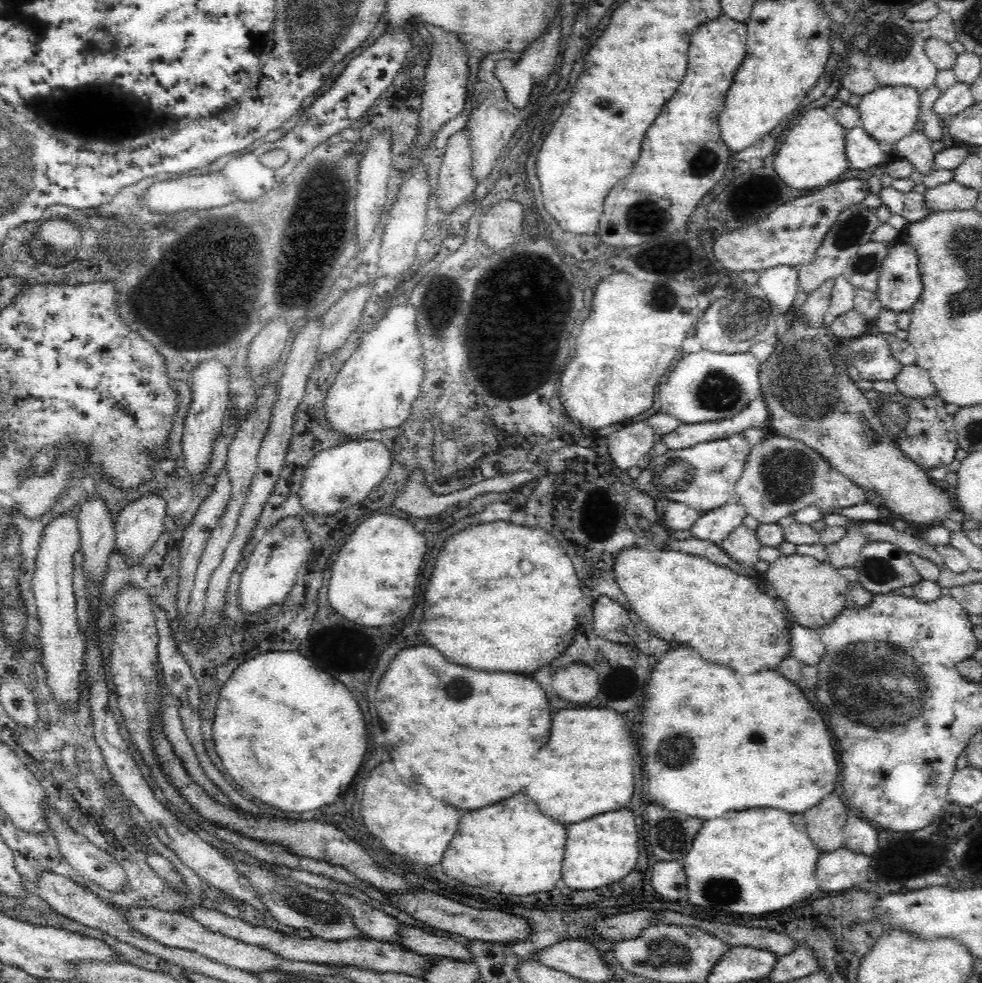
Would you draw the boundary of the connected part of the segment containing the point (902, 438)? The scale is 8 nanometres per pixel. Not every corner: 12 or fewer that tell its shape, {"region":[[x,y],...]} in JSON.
{"region":[[942,397],[888,400],[908,406],[893,438],[923,470],[948,466],[959,446]]}

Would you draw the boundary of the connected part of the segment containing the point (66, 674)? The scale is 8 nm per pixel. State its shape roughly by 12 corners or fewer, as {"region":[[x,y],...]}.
{"region":[[79,509],[44,529],[32,589],[54,700],[78,700],[84,642],[72,554]]}

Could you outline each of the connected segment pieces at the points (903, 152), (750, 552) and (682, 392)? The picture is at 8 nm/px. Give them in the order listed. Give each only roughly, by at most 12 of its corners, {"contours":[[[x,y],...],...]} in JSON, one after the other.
{"contours":[[[916,128],[893,149],[926,176],[936,171],[931,142]],[[744,524],[720,545],[736,562],[760,560],[755,532]],[[746,351],[686,353],[660,386],[682,424],[731,419],[760,395]]]}

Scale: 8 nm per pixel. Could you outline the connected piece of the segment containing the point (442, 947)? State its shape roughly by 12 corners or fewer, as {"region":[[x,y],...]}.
{"region":[[398,922],[394,943],[421,955],[472,960],[454,939]]}

